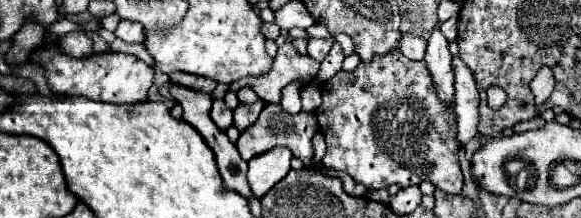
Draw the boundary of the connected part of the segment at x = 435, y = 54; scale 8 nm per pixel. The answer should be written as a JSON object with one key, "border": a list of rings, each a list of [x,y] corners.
{"border":[[[437,22],[437,26],[433,28],[433,34],[429,38],[427,44],[427,54],[425,54],[425,62],[427,68],[435,80],[437,86],[437,94],[443,102],[453,102],[453,68],[451,68],[451,52],[449,52],[449,40],[443,36],[441,32],[441,22]]]}

